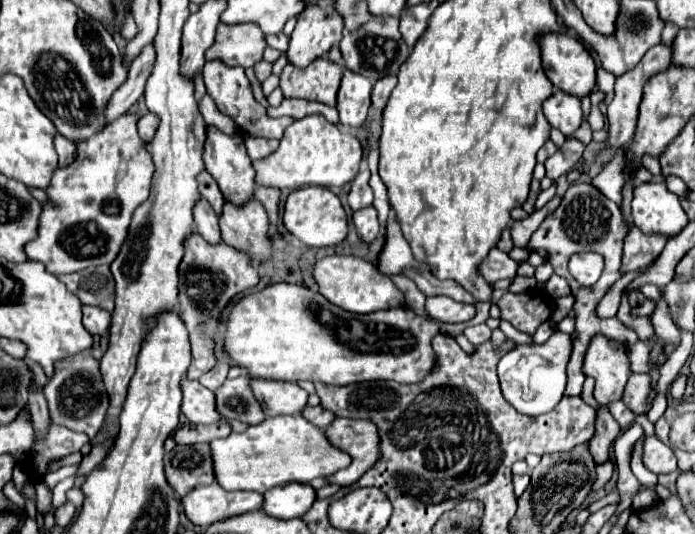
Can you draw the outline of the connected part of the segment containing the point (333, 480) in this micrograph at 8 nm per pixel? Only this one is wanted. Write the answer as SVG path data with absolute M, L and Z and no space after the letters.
M334 419L324 433L334 447L352 457L352 463L346 469L324 477L330 485L354 485L378 461L380 437L372 421Z

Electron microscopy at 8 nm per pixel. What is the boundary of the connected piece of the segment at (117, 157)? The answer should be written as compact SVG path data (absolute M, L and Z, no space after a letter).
M122 115L106 129L88 141L78 143L78 157L72 165L60 167L54 171L52 183L46 189L52 205L44 205L42 217L40 217L40 229L38 239L26 245L26 253L32 261L42 261L50 273L64 275L64 273L76 273L86 267L112 263L120 251L120 245L126 239L126 231L130 225L130 217L134 209L148 199L150 193L150 179L154 173L152 159L148 151L144 149L144 141L138 137L136 131L136 117L134 115Z

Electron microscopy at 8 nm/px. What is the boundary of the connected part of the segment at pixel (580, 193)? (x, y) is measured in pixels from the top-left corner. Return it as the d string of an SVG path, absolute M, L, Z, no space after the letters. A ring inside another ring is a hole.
M576 183L570 185L566 195L562 197L562 203L558 205L558 209L554 213L550 213L542 225L536 229L536 233L532 235L528 247L530 249L544 249L548 251L550 257L550 265L554 267L554 273L564 277L570 287L572 287L572 295L576 297L574 303L574 313L576 313L576 329L572 333L572 343L574 343L574 351L568 363L568 385L564 395L574 397L582 393L582 383L586 379L586 375L582 373L582 359L584 359L584 351L592 339L592 335L602 333L614 341L620 343L628 343L634 345L638 341L638 335L628 329L626 325L622 325L616 317L612 319L598 319L594 315L594 309L598 305L598 301L606 295L606 291L622 277L622 247L624 247L624 237L628 235L628 223L624 221L624 215L620 211L620 207L610 201L608 197L604 197L592 183ZM578 251L594 251L598 255L602 255L606 259L602 277L592 285L592 287L582 287L570 273L568 273L568 259L572 253Z

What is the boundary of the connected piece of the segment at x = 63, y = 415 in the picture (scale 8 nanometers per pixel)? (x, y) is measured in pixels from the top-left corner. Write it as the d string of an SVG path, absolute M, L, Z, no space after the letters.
M90 349L86 353L80 353L78 357L70 357L70 361L58 361L58 365L54 367L54 377L50 377L44 387L44 395L54 425L82 431L90 439L94 439L104 425L110 399L102 381L102 373L98 369L98 359Z

